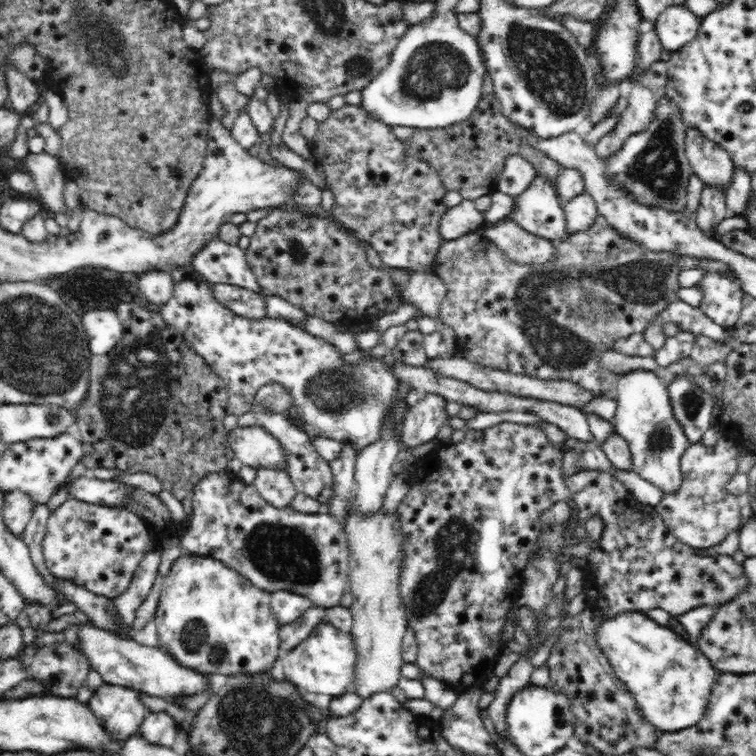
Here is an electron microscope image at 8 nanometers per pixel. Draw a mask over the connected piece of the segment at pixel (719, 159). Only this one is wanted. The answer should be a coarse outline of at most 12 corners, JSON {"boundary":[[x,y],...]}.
{"boundary":[[689,128],[684,150],[704,186],[727,190],[735,166],[726,149]]}

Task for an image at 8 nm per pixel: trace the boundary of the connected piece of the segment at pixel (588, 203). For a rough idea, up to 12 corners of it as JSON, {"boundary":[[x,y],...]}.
{"boundary":[[585,190],[563,204],[567,234],[586,230],[598,215]]}

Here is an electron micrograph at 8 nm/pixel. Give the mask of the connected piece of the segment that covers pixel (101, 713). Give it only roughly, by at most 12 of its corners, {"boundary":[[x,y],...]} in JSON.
{"boundary":[[104,682],[89,708],[114,738],[139,734],[140,692]]}

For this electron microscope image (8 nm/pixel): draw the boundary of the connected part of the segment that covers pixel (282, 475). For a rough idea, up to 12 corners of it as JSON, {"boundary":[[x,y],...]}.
{"boundary":[[272,466],[255,469],[253,484],[277,508],[297,493],[290,475]]}

